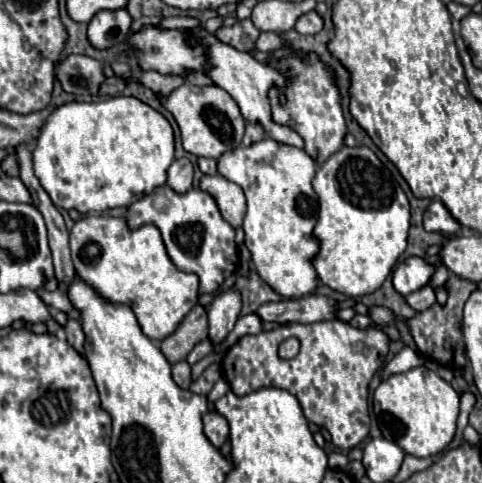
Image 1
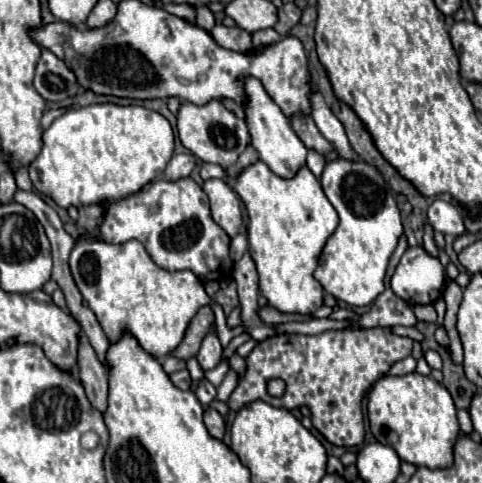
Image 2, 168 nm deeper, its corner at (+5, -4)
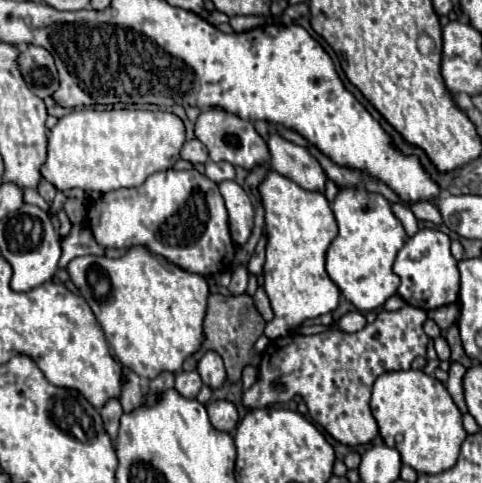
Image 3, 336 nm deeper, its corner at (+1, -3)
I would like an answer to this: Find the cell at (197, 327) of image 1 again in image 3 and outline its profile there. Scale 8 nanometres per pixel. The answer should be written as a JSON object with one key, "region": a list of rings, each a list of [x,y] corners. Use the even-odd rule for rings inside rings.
{"region":[[[213,293],[209,295],[209,303],[207,303],[207,313],[205,313],[205,321],[203,321],[203,333],[205,333],[205,339],[201,343],[201,349],[197,353],[193,353],[189,359],[185,359],[183,363],[183,369],[185,371],[193,371],[197,367],[197,361],[199,357],[213,349],[217,351],[223,361],[225,361],[225,367],[227,367],[227,375],[229,375],[229,381],[239,381],[241,379],[241,369],[249,363],[257,363],[259,357],[253,353],[253,349],[249,351],[249,331],[251,331],[251,347],[255,343],[255,339],[259,335],[263,335],[263,327],[265,327],[265,321],[261,319],[259,313],[255,313],[255,307],[253,307],[253,299],[249,295],[231,295],[231,297],[225,297],[221,293]],[[249,303],[251,303],[251,315],[249,315]],[[211,319],[211,323],[209,323]]]}

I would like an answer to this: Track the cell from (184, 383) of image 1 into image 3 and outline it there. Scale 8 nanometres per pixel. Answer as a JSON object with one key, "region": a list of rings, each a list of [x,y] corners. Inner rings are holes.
{"region":[[[181,371],[175,375],[175,389],[183,395],[183,397],[197,397],[199,389],[201,389],[203,381],[199,379],[197,371]]]}

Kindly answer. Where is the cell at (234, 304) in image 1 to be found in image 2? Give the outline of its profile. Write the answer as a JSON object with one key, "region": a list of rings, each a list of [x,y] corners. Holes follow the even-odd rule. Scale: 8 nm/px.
{"region":[[[211,332],[211,334],[205,336],[205,340],[203,340],[203,344],[201,344],[201,350],[199,350],[199,354],[197,354],[197,362],[199,362],[201,370],[207,372],[207,370],[215,368],[215,366],[221,362],[221,358],[223,358],[223,348],[221,348],[221,344],[219,344],[217,334]]]}

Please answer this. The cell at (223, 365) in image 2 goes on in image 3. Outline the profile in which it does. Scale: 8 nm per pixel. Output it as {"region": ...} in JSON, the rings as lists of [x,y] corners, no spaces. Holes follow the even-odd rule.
{"region":[[[135,245],[117,259],[75,257],[67,271],[95,313],[117,359],[139,377],[153,379],[161,371],[179,373],[183,361],[199,349],[209,297],[209,283],[203,275],[167,263],[145,245]]]}

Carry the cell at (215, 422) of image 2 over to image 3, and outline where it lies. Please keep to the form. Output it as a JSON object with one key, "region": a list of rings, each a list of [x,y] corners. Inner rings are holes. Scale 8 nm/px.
{"region":[[[211,401],[205,407],[207,407],[207,413],[209,413],[209,421],[215,429],[229,433],[237,427],[239,413],[237,413],[233,403],[229,403],[229,401]]]}

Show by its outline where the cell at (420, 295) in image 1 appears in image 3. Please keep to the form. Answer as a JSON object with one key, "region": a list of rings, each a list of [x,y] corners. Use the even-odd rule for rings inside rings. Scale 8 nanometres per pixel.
{"region":[[[443,305],[443,307],[437,307],[437,309],[431,309],[427,313],[429,319],[433,319],[441,329],[447,329],[455,323],[457,319],[457,305]]]}

